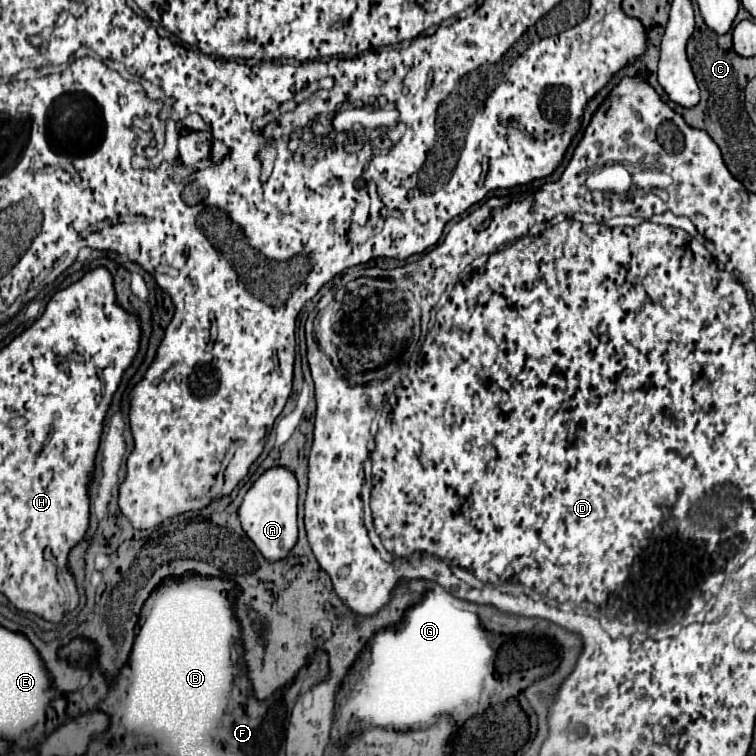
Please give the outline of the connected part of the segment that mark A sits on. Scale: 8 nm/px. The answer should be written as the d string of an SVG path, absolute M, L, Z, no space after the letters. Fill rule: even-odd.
M269 468L245 494L239 508L239 520L245 534L269 562L279 562L297 544L297 480L287 468Z

